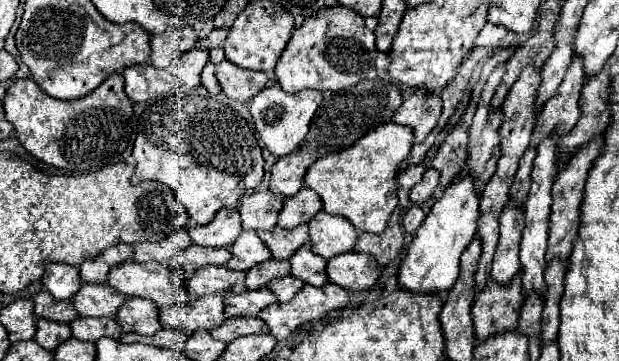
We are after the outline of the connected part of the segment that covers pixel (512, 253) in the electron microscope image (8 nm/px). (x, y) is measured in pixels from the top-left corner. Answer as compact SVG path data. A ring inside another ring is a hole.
M508 203L500 215L500 239L490 271L490 277L500 285L508 285L512 277L520 271L518 247L522 229L524 229L524 211Z

